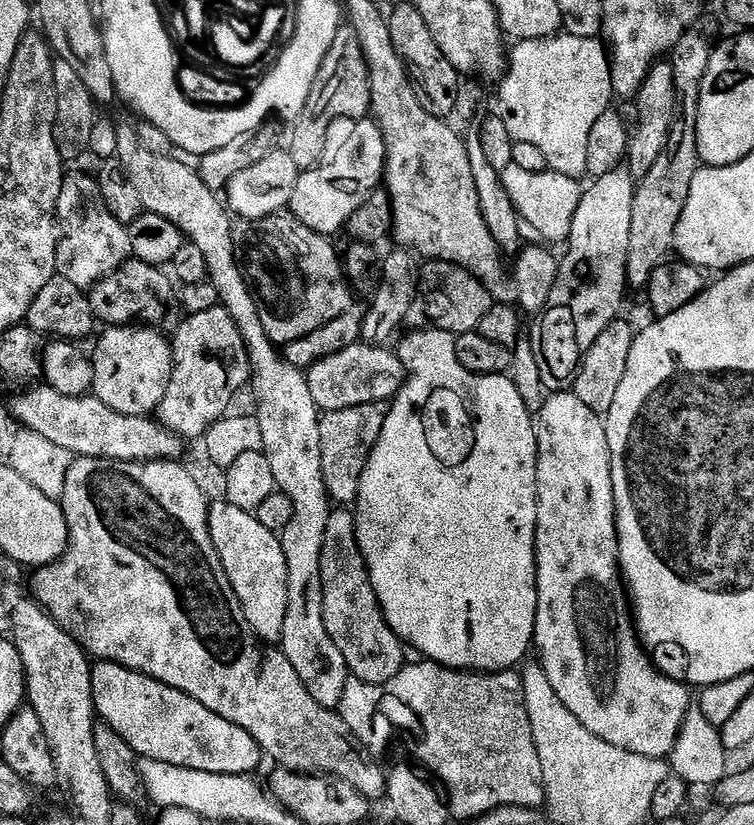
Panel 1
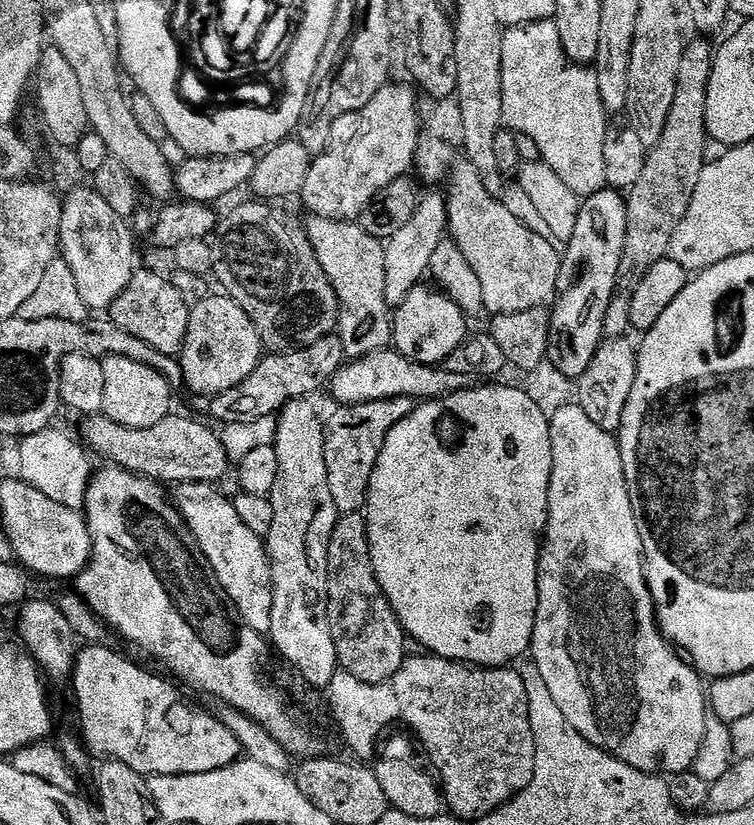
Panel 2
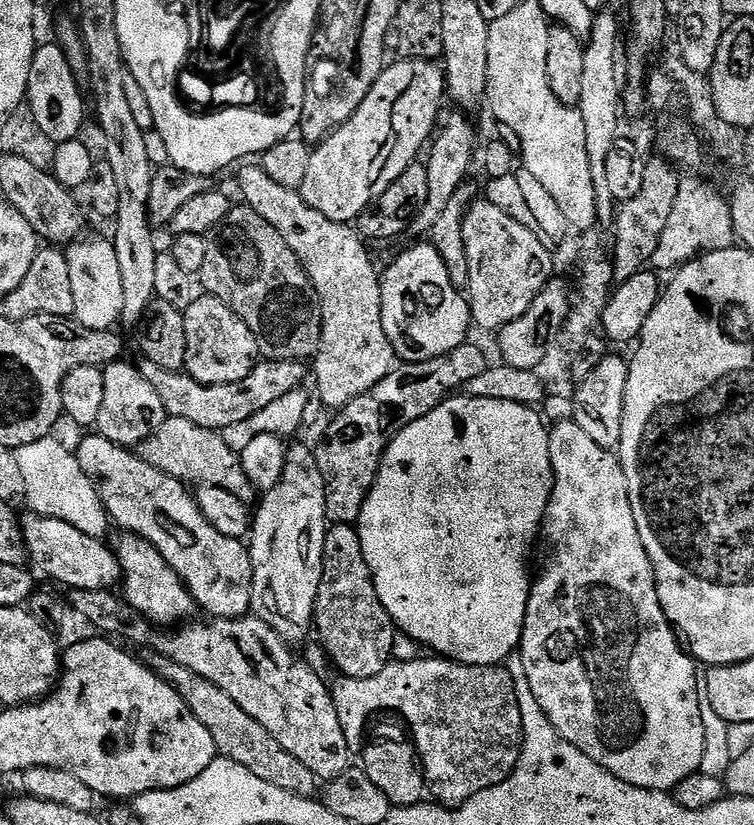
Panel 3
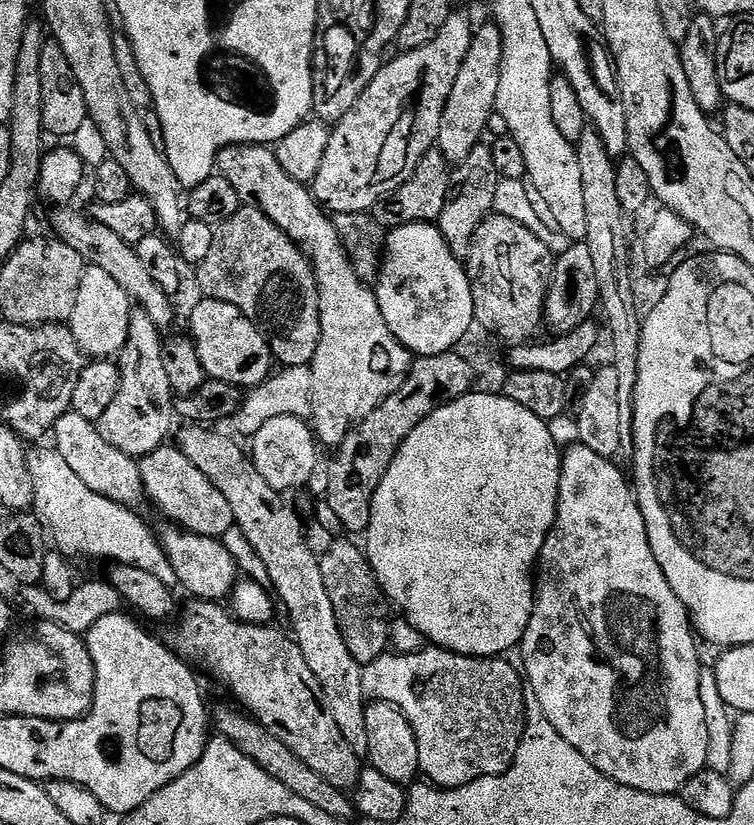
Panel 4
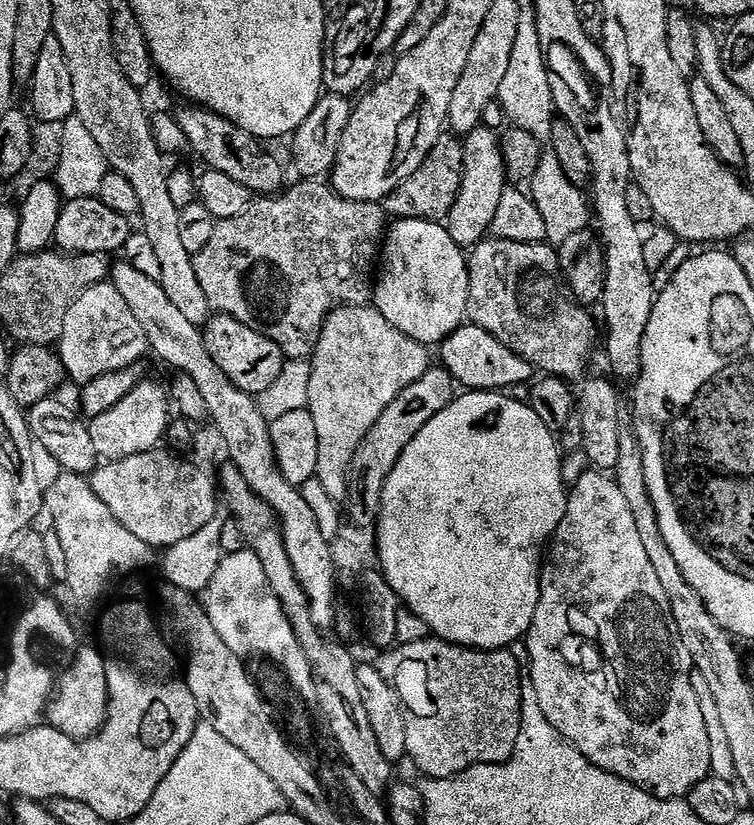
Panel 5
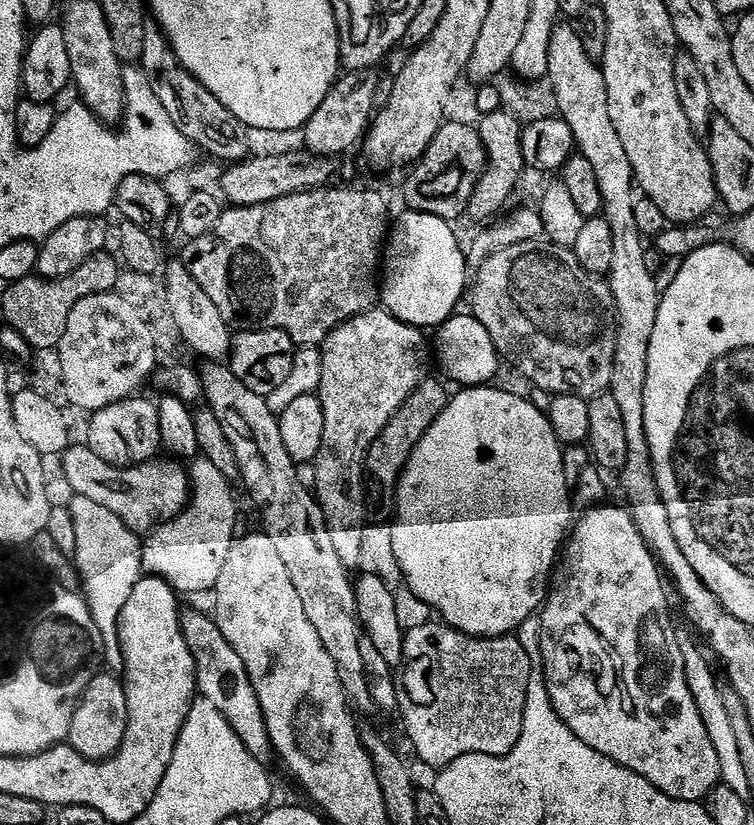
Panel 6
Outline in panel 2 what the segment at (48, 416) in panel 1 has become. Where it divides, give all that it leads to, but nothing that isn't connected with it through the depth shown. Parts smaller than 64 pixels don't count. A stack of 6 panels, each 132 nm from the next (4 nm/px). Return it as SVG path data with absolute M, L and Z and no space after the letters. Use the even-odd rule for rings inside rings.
M97 414L89 416L83 421L84 425L81 426L80 432L84 435L85 442L83 441L83 443L89 449L92 447L104 459L104 462L122 468L125 472L133 472L136 476L144 476L147 480L157 482L165 482L164 480L166 480L172 484L171 486L197 482L220 482L216 480L222 479L230 467L228 452L224 449L223 439L218 435L218 432L212 428L207 428L202 421L187 420L184 416L176 415L169 414L162 422L158 422L158 426L127 428L111 420L109 416Z

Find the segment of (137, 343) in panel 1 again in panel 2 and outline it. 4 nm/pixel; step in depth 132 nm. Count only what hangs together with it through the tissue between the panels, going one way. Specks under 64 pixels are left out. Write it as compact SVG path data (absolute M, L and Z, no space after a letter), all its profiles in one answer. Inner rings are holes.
M106 356L102 360L102 375L106 378L103 415L127 428L158 426L173 411L173 385L163 372L134 362L125 356Z

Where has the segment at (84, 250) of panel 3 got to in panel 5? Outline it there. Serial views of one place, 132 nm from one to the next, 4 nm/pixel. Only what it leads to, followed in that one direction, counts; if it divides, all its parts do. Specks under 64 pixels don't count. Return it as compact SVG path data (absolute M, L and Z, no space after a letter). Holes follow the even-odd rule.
M111 282L95 284L66 310L66 326L62 326L58 355L67 379L73 380L76 386L94 382L94 378L102 378L102 374L110 374L110 370L139 365L139 360L149 352L146 330L142 330L138 318L134 318L134 310L130 310L126 298L118 294Z

